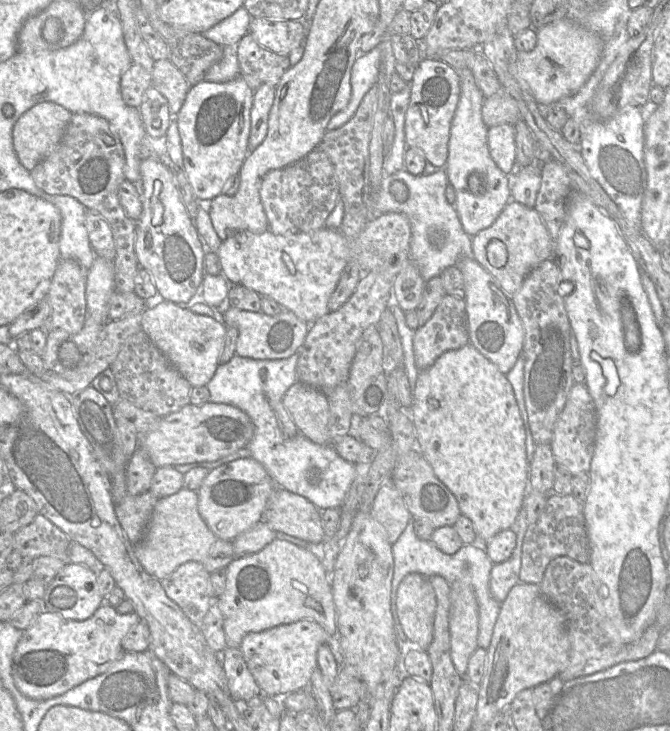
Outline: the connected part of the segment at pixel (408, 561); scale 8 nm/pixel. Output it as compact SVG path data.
M413 520L409 521L402 534L392 545L394 570L391 583L390 606L395 623L397 626L401 626L396 610L396 595L398 586L406 575L410 573L418 573L424 577L439 575L450 585L459 577L470 576L479 607L477 643L478 647L487 649L491 643L501 603L497 602L489 591L490 572L494 563L488 557L484 545L480 543L465 544L455 554L445 554L431 540L421 540L417 537L414 531Z

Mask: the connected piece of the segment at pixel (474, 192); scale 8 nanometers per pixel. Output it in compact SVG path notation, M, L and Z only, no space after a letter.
M455 69L460 81L460 97L451 122L448 142L448 160L444 167L448 183L456 193L454 207L464 231L471 237L490 227L511 200L510 175L505 174L490 156L487 129L482 119L484 96L472 72Z

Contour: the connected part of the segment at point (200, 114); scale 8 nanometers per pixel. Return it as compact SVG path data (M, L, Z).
M240 75L223 83L202 81L189 89L176 115L183 151L183 171L201 209L209 212L209 202L224 192L229 178L239 174L249 153L253 98L254 91Z

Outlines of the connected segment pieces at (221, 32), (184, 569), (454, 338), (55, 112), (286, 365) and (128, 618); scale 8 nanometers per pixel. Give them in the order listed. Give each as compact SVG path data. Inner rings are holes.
M242 6L232 15L203 32L203 36L220 46L236 46L249 32L252 20L249 12Z
M187 562L160 580L167 597L198 627L218 599L213 598L210 574L201 562Z
M445 295L432 317L414 330L413 351L419 371L429 368L446 351L455 350L469 343L468 317L463 298Z
M53 102L38 103L16 121L12 130L13 147L19 162L29 172L47 158L59 145L72 113Z
M298 353L284 359L252 359L235 354L227 363L219 364L214 376L206 387L210 392L210 401L235 406L245 412L255 426L255 432L246 446L251 457L257 460L267 471L277 487L299 494L312 502L320 511L327 508L340 508L356 476L355 464L344 460L332 445L318 445L301 433L292 438L286 438L279 426L269 401L281 401L291 385L297 382L296 364ZM266 370L266 376L261 378L259 371Z
M102 604L90 618L83 621L67 620L60 614L42 611L35 623L23 631L13 654L12 676L17 689L30 699L46 700L104 673L120 658L123 637L139 621L141 619L137 613L118 614L115 607L108 604Z

